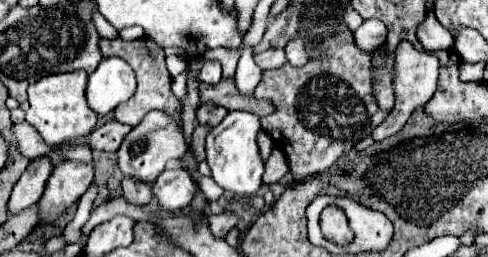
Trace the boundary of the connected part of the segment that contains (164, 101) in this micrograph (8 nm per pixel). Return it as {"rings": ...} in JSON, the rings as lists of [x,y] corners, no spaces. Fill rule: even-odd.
{"rings":[[[122,38],[100,40],[100,50],[102,50],[102,56],[118,56],[118,58],[126,60],[132,66],[132,70],[136,72],[138,88],[136,88],[134,96],[128,98],[126,102],[122,102],[118,108],[114,108],[114,118],[118,122],[128,124],[128,126],[136,126],[154,108],[166,110],[168,114],[174,114],[174,118],[178,118],[180,100],[170,90],[172,78],[166,70],[166,64],[164,64],[164,52],[160,52],[160,46],[156,46],[156,42],[152,42],[150,38],[140,38],[140,40],[134,40],[134,42],[126,42]]]}

